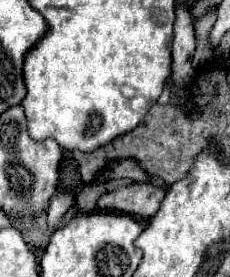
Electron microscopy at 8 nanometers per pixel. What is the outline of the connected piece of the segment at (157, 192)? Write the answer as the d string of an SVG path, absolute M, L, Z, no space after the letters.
M136 182L102 194L98 200L98 208L114 208L126 214L150 218L160 208L164 196L166 192L160 186L152 182Z

